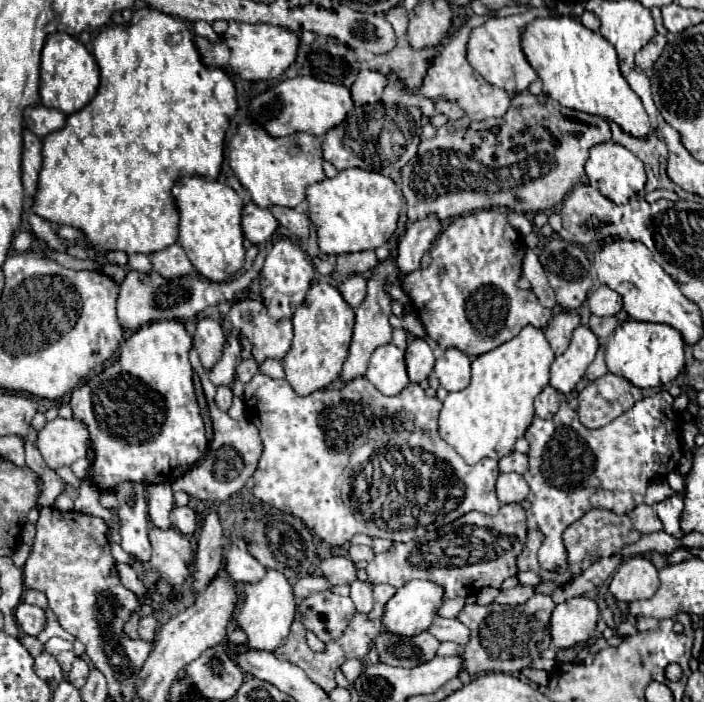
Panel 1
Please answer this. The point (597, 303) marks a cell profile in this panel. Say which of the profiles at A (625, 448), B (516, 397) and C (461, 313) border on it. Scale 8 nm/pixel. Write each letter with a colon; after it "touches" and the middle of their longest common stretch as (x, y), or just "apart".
A: apart
B: apart
C: apart

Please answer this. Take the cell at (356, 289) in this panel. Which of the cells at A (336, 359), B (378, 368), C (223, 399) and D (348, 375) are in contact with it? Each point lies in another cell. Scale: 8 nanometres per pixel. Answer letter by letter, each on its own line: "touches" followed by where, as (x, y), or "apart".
A: touches (344, 299)
B: apart
C: apart
D: touches (364, 297)

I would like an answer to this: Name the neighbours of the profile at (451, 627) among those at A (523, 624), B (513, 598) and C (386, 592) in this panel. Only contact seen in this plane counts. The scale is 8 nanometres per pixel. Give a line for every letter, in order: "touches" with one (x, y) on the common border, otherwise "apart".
A: touches (467, 627)
B: apart
C: apart

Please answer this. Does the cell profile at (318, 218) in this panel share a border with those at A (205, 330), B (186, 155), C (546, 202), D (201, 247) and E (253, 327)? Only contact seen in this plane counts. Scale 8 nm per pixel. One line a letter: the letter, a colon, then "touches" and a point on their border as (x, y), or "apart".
A: apart
B: apart
C: touches (402, 195)
D: apart
E: apart

